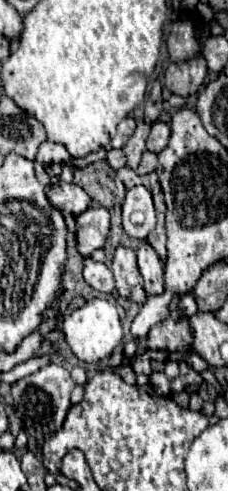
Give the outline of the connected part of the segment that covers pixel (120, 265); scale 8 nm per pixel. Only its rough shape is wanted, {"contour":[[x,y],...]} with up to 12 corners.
{"contour":[[131,247],[115,249],[111,271],[121,297],[145,301]]}

